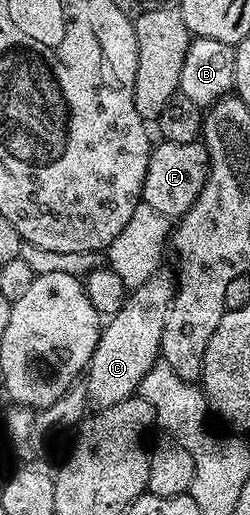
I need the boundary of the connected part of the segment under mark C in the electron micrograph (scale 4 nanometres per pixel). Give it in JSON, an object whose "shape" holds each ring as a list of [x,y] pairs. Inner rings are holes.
{"shape":[[[155,273],[151,279],[144,281],[144,285],[133,288],[127,294],[120,313],[109,316],[103,326],[96,349],[84,372],[86,398],[95,408],[111,407],[131,398],[144,381],[145,375],[159,362],[162,330],[176,290],[175,280],[162,274]]]}

